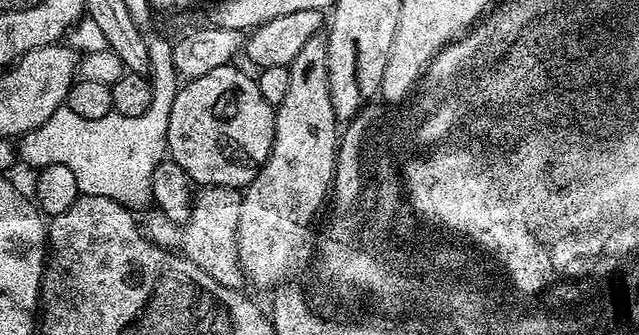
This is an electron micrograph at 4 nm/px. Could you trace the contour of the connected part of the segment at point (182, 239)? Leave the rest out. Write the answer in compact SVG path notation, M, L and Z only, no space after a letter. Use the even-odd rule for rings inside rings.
M209 185L195 194L186 221L176 224L166 214L152 211L148 225L146 221L146 232L157 245L175 247L183 256L190 258L195 265L202 267L202 271L206 271L206 275L210 275L210 279L218 279L218 283L223 285L240 287L246 281L238 255L238 219L241 216L241 190Z

